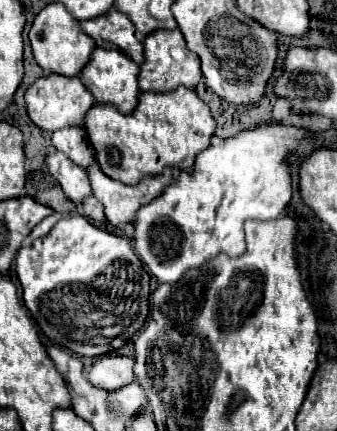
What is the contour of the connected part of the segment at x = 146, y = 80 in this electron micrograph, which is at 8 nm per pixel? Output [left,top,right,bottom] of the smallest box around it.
[140,29,202,91]

